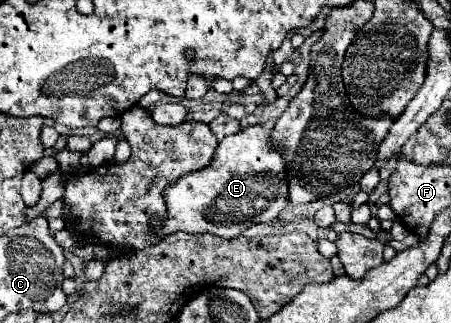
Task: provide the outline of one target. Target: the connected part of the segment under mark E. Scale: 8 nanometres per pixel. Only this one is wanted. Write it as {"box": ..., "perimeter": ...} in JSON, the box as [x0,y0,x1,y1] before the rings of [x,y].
{"box":[150,121,288,239],"perimeter":[[[274,121],[266,125],[246,127],[220,141],[208,167],[182,175],[164,189],[166,219],[150,219],[152,233],[160,239],[186,231],[210,233],[224,239],[238,237],[244,229],[256,223],[266,223],[278,217],[288,205],[286,195],[286,165],[270,143]]]}

